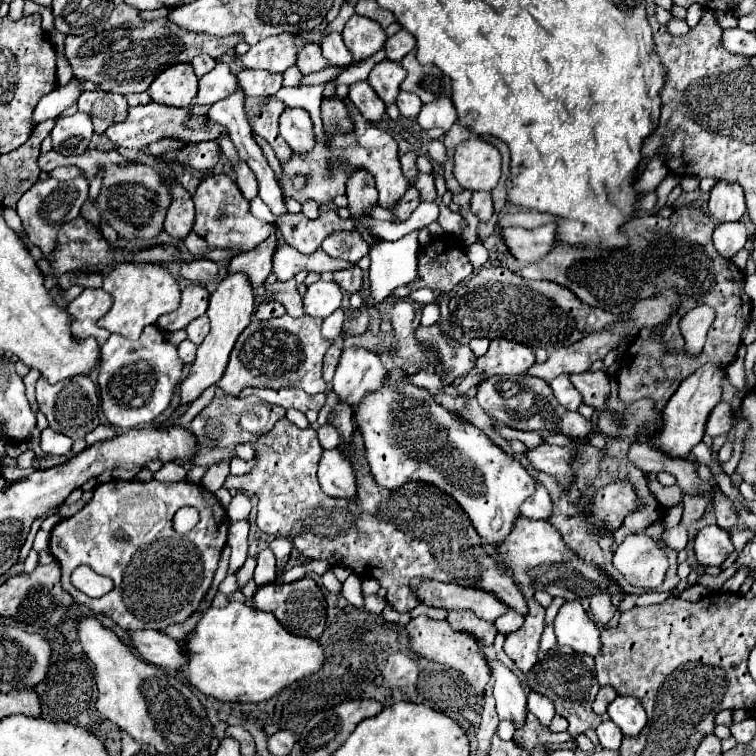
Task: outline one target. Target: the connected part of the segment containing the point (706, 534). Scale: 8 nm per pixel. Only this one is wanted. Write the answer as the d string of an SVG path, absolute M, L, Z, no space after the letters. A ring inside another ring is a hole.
M705 526L695 536L695 560L703 566L721 566L733 552L731 538L719 526Z

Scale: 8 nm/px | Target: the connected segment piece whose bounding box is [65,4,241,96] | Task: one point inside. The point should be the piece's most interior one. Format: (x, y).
(124, 55)

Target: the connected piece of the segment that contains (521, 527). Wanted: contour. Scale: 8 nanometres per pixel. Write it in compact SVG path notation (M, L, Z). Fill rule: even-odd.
M521 516L513 524L509 536L493 552L493 558L513 576L519 586L529 590L545 590L551 596L563 596L565 600L577 600L583 604L585 612L589 604L589 618L599 628L613 628L617 624L619 602L623 600L625 592L599 568L589 568L589 564L581 562L577 554L569 552L561 540L561 534L549 522Z

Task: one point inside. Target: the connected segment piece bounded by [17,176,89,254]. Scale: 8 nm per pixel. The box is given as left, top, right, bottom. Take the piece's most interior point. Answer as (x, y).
(50, 203)

